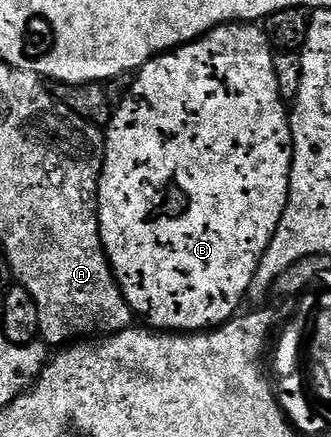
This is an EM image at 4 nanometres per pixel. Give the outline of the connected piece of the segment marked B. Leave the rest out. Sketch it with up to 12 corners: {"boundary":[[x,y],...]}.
{"boundary":[[274,48],[138,69],[100,237],[149,329],[241,311],[286,210]]}

